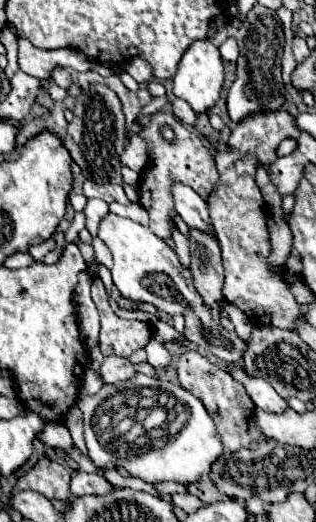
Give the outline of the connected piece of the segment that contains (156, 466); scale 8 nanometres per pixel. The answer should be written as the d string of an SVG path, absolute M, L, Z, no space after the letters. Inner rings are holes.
M137 374L131 380L123 380L117 384L103 384L95 396L79 394L77 406L85 416L87 456L99 472L121 466L131 476L137 476L151 484L157 482L191 484L209 476L213 460L217 460L223 454L217 428L211 416L207 414L205 406L201 404L201 400L197 400L185 388L165 380L155 380L145 374ZM157 406L167 408L169 418L161 428L157 428L155 436L149 438L141 436L137 440L127 440L125 436L117 434L117 424L121 416L119 412L125 412L123 416L131 416L133 410L157 408Z

